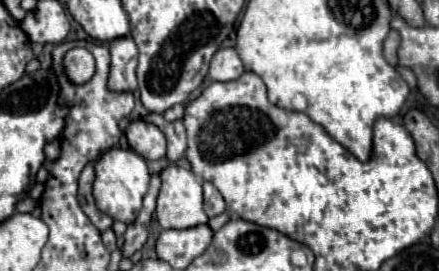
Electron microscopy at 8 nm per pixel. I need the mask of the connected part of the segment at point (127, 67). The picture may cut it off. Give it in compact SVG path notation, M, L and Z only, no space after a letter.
M119 38L109 44L111 50L111 70L109 70L109 90L111 92L135 92L137 90L137 46L133 38Z

